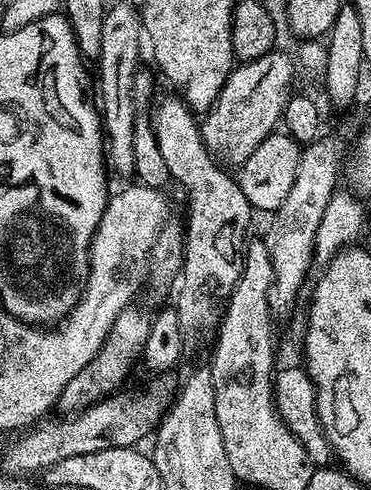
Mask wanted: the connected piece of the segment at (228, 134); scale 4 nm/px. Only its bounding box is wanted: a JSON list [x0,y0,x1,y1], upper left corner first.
[200,48,293,168]

